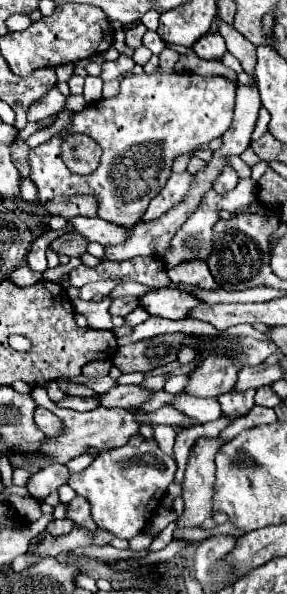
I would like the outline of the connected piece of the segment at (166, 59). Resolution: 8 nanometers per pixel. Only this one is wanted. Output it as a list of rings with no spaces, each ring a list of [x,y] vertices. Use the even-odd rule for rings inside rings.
[[[166,47],[162,53],[160,53],[160,71],[174,71],[174,65],[176,61],[180,59],[180,53]]]

